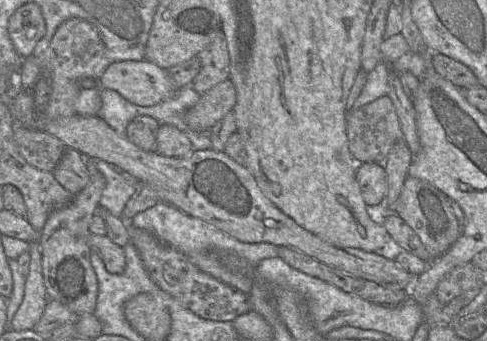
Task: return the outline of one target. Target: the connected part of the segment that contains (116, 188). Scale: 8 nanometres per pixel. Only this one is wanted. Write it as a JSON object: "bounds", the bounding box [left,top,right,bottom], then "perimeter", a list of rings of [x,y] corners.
{"bounds":[94,160,139,218],"perimeter":[[[102,160],[94,161],[96,161],[96,168],[106,180],[106,186],[101,194],[100,208],[120,218],[139,181],[110,163]]]}

